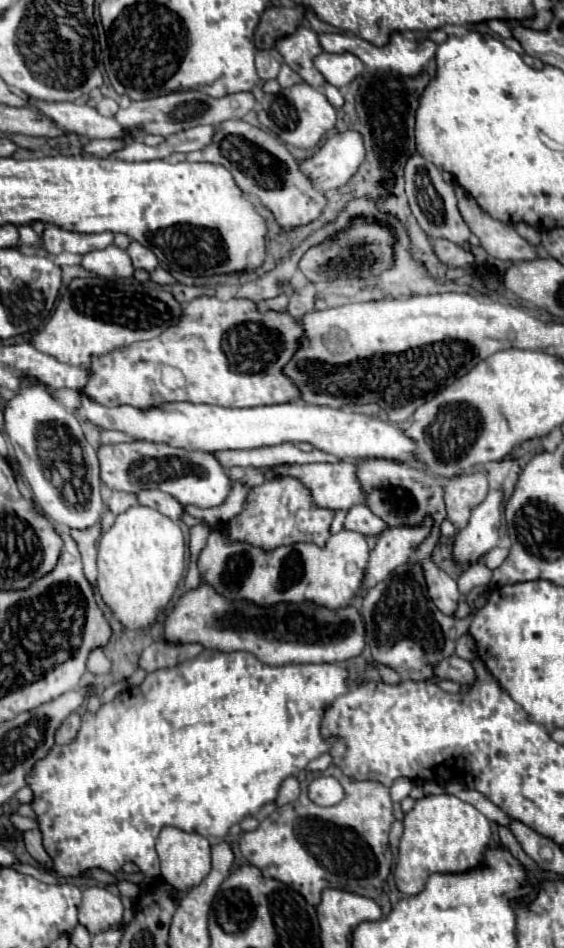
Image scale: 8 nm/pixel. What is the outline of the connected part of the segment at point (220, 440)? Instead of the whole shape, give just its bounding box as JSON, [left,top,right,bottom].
[76,395,416,461]

